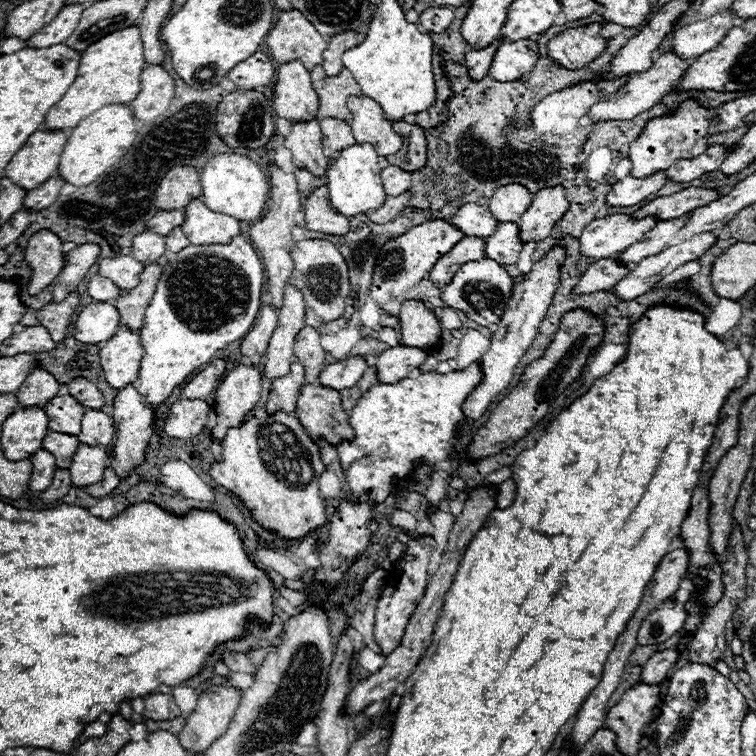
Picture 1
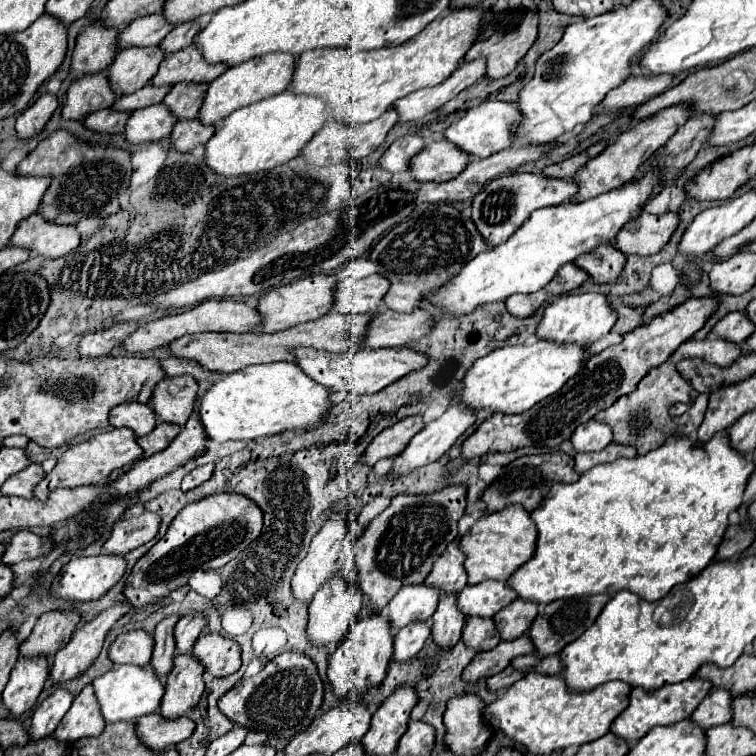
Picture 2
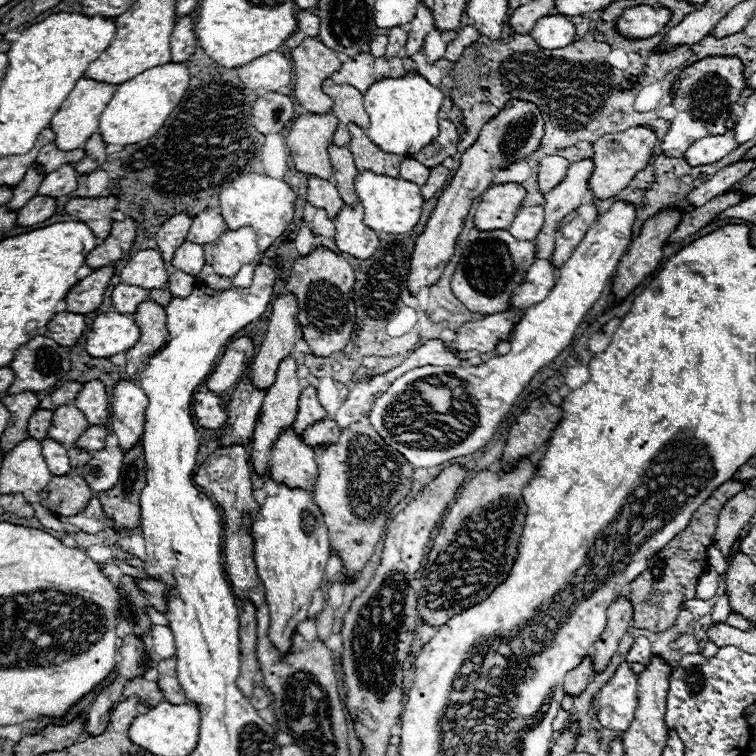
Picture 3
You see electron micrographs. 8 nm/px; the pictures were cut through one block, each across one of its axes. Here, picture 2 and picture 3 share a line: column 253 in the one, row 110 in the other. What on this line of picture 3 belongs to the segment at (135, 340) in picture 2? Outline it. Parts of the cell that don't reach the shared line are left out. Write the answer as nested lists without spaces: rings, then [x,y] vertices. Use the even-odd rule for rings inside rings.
[[[308,38],[292,50],[292,60],[296,70],[296,100],[310,114],[328,114],[332,110],[332,98],[322,92],[322,82],[340,70],[342,62],[338,54],[322,42]]]

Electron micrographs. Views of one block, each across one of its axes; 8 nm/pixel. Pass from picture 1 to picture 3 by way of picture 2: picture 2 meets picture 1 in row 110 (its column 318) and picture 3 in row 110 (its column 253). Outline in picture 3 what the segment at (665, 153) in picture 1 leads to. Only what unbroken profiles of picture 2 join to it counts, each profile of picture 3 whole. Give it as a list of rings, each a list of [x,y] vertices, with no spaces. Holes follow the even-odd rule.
[[[712,56],[690,64],[680,72],[672,84],[672,104],[676,108],[676,118],[668,134],[660,140],[664,154],[682,156],[696,140],[704,136],[716,136],[726,132],[726,120],[730,116],[732,104],[736,104],[740,92],[746,88],[744,64],[736,56]]]

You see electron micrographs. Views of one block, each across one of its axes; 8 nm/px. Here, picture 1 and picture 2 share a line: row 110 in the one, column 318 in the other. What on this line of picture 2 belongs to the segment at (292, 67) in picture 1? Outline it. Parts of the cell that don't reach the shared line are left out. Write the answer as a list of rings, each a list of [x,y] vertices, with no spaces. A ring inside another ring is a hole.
[[[308,276],[262,294],[256,308],[262,320],[256,332],[278,332],[294,324],[310,322],[316,320],[318,316],[324,316],[326,312],[330,312],[330,304],[334,300],[334,282],[336,280],[332,276]]]

